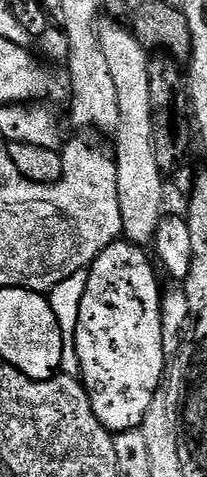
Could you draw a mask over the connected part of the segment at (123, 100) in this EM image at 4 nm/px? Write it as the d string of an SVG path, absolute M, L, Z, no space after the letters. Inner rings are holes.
M111 18L104 19L99 25L101 50L105 53L105 63L113 77L117 89L117 110L121 110L119 131L114 133L115 148L113 155L117 166L117 194L121 198L121 222L123 236L130 243L147 246L154 241L159 233L159 225L164 223L163 216L163 183L165 177L161 170L157 170L157 157L153 154L153 97L149 90L149 66L151 56L143 42L139 41L128 27Z

